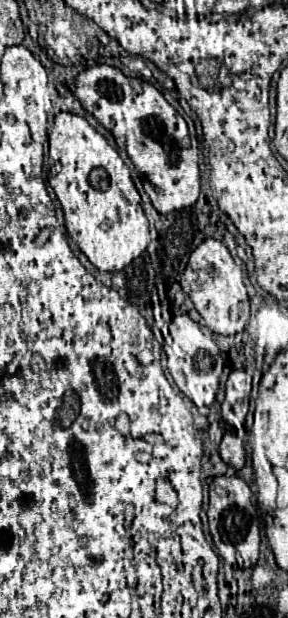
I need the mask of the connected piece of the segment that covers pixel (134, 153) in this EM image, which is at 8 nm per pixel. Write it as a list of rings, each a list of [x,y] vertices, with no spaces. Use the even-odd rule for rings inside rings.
[[[102,64],[78,74],[76,98],[86,112],[112,132],[112,136],[124,138],[128,158],[142,180],[144,192],[160,214],[194,206],[200,194],[200,174],[198,156],[184,146],[184,142],[188,142],[188,126],[166,102],[162,92],[148,82],[140,82],[140,86],[142,90],[136,92],[132,78],[124,76],[118,68]]]

